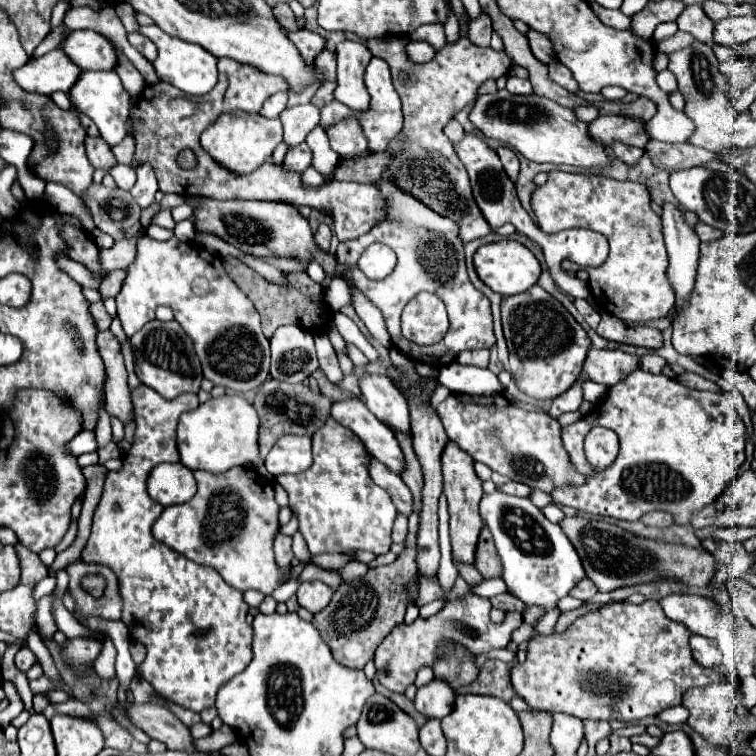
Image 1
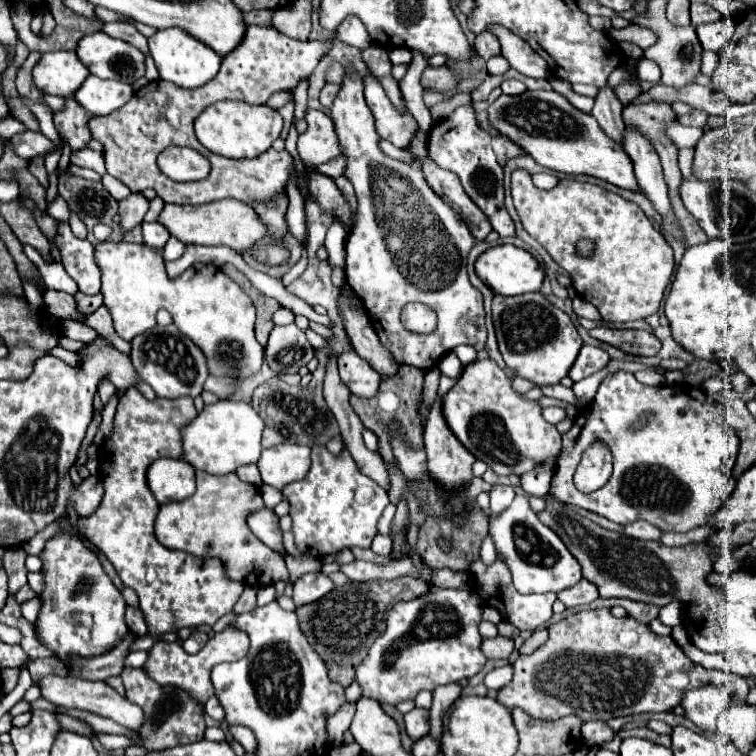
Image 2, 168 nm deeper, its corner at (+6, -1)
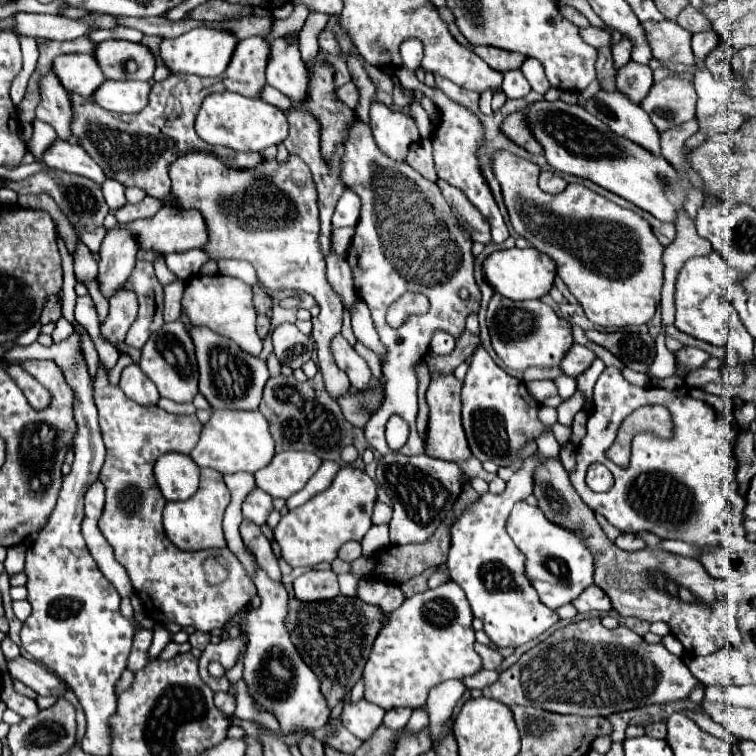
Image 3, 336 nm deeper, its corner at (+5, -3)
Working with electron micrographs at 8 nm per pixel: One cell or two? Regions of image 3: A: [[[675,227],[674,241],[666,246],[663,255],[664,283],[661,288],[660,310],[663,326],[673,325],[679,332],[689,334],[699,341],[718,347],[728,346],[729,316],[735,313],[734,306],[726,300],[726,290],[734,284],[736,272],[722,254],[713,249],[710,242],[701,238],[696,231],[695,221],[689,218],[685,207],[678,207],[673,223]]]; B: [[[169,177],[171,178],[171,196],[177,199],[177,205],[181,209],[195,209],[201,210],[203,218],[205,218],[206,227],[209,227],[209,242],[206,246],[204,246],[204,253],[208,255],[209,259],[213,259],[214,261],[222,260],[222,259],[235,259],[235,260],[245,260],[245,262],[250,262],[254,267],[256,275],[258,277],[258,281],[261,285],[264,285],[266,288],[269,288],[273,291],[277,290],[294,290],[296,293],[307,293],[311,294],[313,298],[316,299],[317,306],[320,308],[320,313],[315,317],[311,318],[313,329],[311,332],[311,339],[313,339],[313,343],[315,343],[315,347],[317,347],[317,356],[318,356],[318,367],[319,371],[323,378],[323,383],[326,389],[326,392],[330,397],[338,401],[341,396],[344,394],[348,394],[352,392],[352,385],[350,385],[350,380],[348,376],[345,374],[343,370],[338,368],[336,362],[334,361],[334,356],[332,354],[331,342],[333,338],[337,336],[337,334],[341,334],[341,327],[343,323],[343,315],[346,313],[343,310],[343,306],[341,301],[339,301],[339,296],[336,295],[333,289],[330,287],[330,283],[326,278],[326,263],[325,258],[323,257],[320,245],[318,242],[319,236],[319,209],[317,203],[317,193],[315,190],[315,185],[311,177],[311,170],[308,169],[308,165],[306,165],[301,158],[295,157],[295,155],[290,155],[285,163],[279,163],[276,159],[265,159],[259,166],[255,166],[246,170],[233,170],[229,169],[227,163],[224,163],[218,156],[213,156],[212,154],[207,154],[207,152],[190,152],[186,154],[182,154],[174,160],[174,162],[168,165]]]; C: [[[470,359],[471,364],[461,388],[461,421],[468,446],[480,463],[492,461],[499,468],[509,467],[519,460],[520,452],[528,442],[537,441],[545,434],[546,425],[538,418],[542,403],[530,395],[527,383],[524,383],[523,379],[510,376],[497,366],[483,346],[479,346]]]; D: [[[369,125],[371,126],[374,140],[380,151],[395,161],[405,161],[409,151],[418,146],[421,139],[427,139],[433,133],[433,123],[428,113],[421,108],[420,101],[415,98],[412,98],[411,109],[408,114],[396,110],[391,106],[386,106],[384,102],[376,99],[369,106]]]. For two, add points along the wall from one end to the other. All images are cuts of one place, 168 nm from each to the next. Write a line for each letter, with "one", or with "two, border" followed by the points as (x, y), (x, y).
A: two, border (712, 248), (708, 253), (697, 254), (687, 259), (678, 271), (674, 285), (673, 324)
B: one
C: one
D: two, border (409, 112), (416, 125), (421, 138)

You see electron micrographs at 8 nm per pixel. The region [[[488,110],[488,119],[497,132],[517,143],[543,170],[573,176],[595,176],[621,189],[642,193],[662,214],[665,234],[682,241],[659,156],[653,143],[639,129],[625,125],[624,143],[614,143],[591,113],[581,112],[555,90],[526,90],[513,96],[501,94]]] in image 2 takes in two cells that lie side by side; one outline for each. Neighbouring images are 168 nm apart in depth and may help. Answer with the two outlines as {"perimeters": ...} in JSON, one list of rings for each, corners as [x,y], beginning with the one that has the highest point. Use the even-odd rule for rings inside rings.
{"perimeters":[[[[542,89],[513,96],[501,94],[488,110],[488,119],[497,132],[517,143],[543,170],[595,176],[621,189],[641,193],[633,163],[622,144],[614,143],[591,113],[575,108],[560,92]]],[[[625,125],[623,137],[622,146],[633,163],[638,189],[641,189],[641,193],[646,196],[646,199],[653,203],[653,207],[662,214],[664,221],[662,229],[665,234],[682,241],[682,234],[676,224],[670,203],[661,162],[653,143],[639,129],[629,125]]]]}

